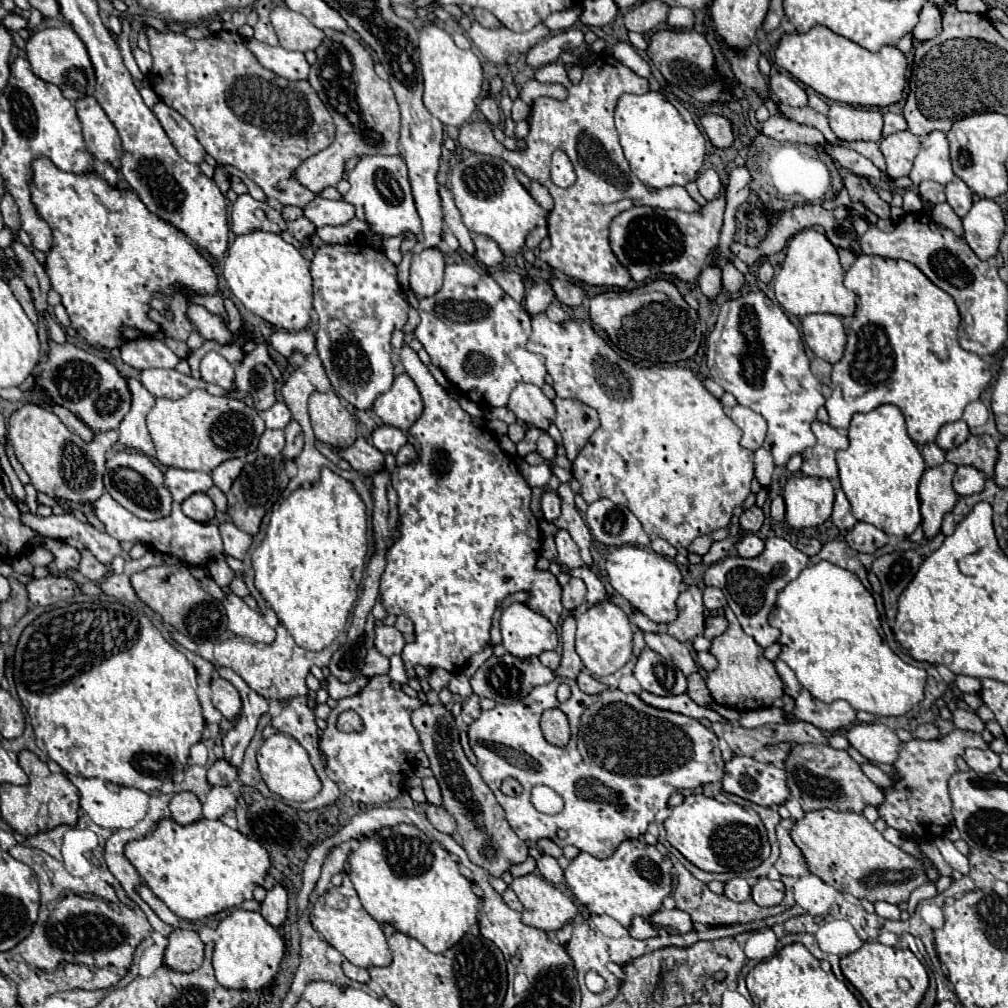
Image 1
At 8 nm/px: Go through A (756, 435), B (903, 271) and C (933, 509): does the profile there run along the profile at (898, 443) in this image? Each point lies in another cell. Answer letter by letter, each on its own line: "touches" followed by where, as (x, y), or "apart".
A: apart
B: touches (881, 405)
C: touches (919, 495)

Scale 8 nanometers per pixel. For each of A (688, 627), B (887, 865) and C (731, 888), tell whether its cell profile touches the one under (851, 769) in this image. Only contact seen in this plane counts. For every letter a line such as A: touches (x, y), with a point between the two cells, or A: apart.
A: apart
B: touches (834, 809)
C: apart

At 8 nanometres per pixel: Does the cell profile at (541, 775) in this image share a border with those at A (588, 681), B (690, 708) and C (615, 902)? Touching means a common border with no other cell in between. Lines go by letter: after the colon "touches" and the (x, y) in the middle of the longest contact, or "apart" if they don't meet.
A: touches (588, 693)
B: touches (667, 710)
C: touches (613, 852)

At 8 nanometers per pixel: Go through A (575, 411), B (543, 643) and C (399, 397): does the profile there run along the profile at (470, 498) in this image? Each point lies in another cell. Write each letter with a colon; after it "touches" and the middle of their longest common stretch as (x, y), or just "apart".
A: apart
B: touches (540, 612)
C: touches (420, 396)

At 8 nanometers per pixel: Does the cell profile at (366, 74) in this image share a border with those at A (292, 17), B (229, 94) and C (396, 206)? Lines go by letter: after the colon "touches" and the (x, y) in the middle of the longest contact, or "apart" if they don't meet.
A: touches (321, 42)
B: touches (322, 149)
C: touches (380, 154)

